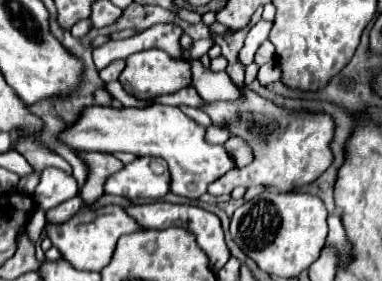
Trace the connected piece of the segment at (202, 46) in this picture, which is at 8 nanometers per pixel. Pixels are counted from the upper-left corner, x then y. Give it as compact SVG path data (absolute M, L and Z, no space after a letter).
M200 39L200 41L194 41L190 53L184 51L184 59L188 61L194 61L194 59L200 59L204 53L208 53L208 49L214 47L214 39Z

